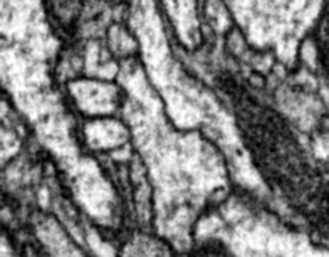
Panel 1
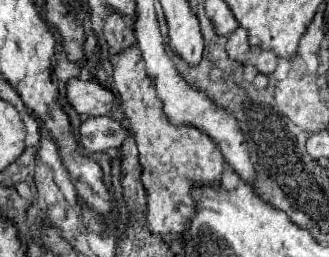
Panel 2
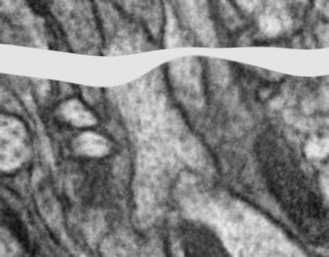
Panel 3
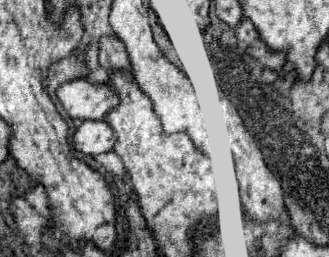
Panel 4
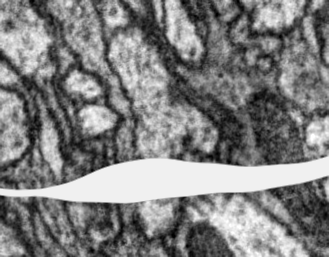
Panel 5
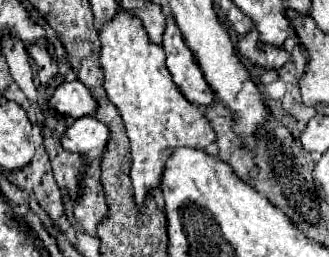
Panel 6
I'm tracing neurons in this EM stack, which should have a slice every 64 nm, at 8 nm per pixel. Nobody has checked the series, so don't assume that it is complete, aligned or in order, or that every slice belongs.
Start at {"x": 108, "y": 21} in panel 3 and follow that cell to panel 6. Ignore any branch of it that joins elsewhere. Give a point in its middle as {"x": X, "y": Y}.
{"x": 103, "y": 3}

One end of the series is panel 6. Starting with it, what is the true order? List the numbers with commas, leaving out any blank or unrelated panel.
6, 3, 5, 2, 1, 4

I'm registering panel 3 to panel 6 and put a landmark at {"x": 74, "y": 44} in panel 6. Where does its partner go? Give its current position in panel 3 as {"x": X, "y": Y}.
{"x": 74, "y": 35}

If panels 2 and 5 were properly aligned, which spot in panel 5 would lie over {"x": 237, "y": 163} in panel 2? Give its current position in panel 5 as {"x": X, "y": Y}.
{"x": 237, "y": 149}

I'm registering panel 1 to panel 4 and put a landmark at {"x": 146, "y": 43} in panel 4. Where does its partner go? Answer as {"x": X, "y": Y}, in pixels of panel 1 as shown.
{"x": 159, "y": 39}

